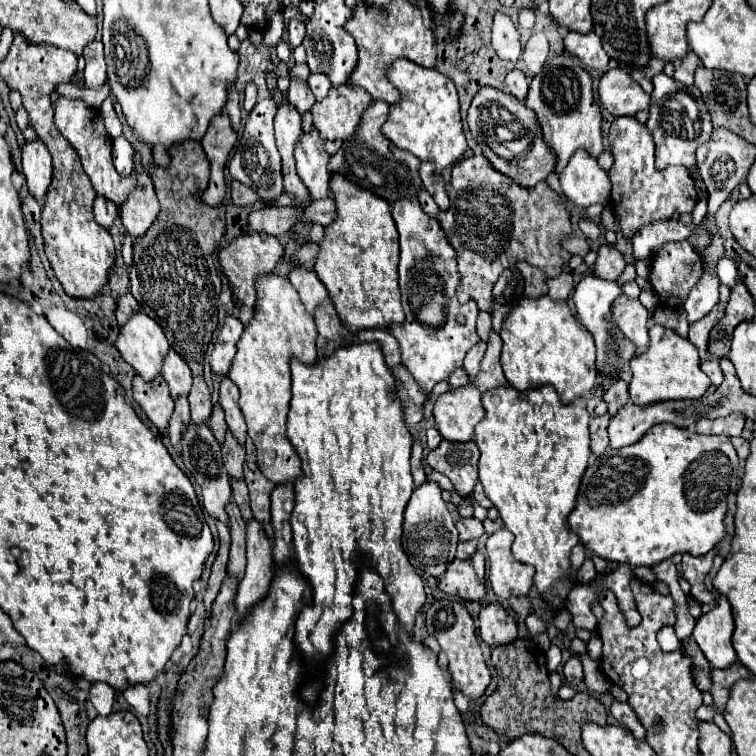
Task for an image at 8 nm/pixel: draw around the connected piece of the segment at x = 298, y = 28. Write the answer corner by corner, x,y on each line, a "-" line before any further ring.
291,18
289,26
287,26
287,32
289,32
289,40
287,40
289,48
299,46
303,42
303,38
305,38
305,24
303,24
303,20

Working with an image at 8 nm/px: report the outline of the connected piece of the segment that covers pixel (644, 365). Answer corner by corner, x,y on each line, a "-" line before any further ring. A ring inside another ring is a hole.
655,324
649,334
651,334
649,348
643,354
633,356
633,360
629,362
633,374
629,382
631,400
639,406
647,406
665,400
701,398
705,390
711,386
711,380
699,368
697,348
687,338
681,338
675,330
669,330
659,324

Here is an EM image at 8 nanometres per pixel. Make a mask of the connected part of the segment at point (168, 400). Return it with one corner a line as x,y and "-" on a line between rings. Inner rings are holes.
135,376
133,398
159,430
169,426
169,418
173,414
173,398
169,396
169,386
165,384
163,376
157,376
153,382
145,382
141,376

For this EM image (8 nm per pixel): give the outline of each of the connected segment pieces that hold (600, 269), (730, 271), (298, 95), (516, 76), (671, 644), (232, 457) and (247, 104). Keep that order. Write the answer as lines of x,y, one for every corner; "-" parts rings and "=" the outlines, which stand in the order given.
609,244
599,246
593,276
603,278
603,280
617,280
617,276
623,272
623,268
625,268
625,260
619,250
615,250
=
723,256
723,258
717,262
717,276
719,276
721,282
725,282
727,286
733,288
735,282
737,282
737,264
735,264
735,260
=
289,74
289,90
287,90
287,100
299,110
299,114
303,114
305,110
309,110
315,104
315,96
313,92
309,92
309,86
305,80
301,78
293,78
=
511,70
505,78
505,90
509,94
513,94
517,100
525,100
527,98
527,90
529,90
529,82
527,76
521,70
=
663,626
659,630
659,634
657,634
657,642
659,642
663,652
675,652
675,650
681,648
681,642
675,636
675,628
673,626
=
231,432
225,434
225,442
221,444
221,456
223,456
223,466
229,472
229,476
241,478
243,476
245,448
237,442
237,438
=
249,82
249,84
245,86
245,98
243,98
243,108
245,108
247,112
251,112
251,110
253,110
253,106
255,106
255,102
257,102
257,86
255,86
253,82

